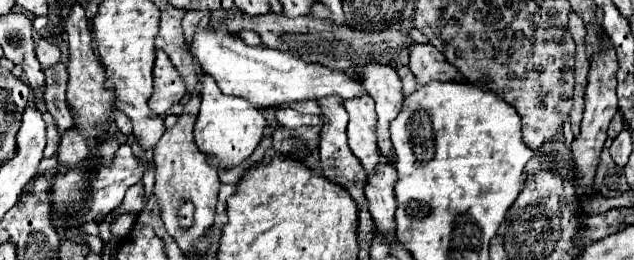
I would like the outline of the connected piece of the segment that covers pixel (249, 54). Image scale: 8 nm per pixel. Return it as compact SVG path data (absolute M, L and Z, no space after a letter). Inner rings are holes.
M201 29L195 33L189 51L195 55L201 69L217 81L219 89L225 95L237 95L247 101L253 101L253 105L257 105L259 109L303 99L321 99L327 95L339 95L343 99L349 99L365 93L359 79L349 81L343 71L331 71L323 65L301 61L289 53L281 53L265 45L249 47L241 41L239 35L213 33L213 29Z

